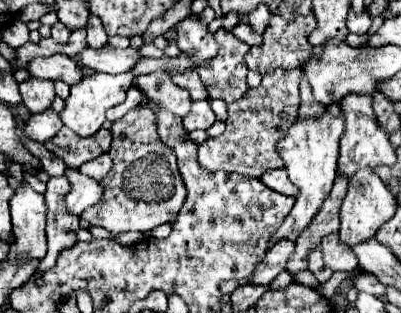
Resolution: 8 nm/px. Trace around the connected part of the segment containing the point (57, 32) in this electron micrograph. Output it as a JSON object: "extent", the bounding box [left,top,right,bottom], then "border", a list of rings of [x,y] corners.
{"extent":[51,21,71,43],"border":[[[59,21],[51,27],[51,37],[53,37],[53,41],[57,41],[57,43],[67,43],[69,35],[71,35],[71,31],[69,31],[63,23],[59,23]]]}

